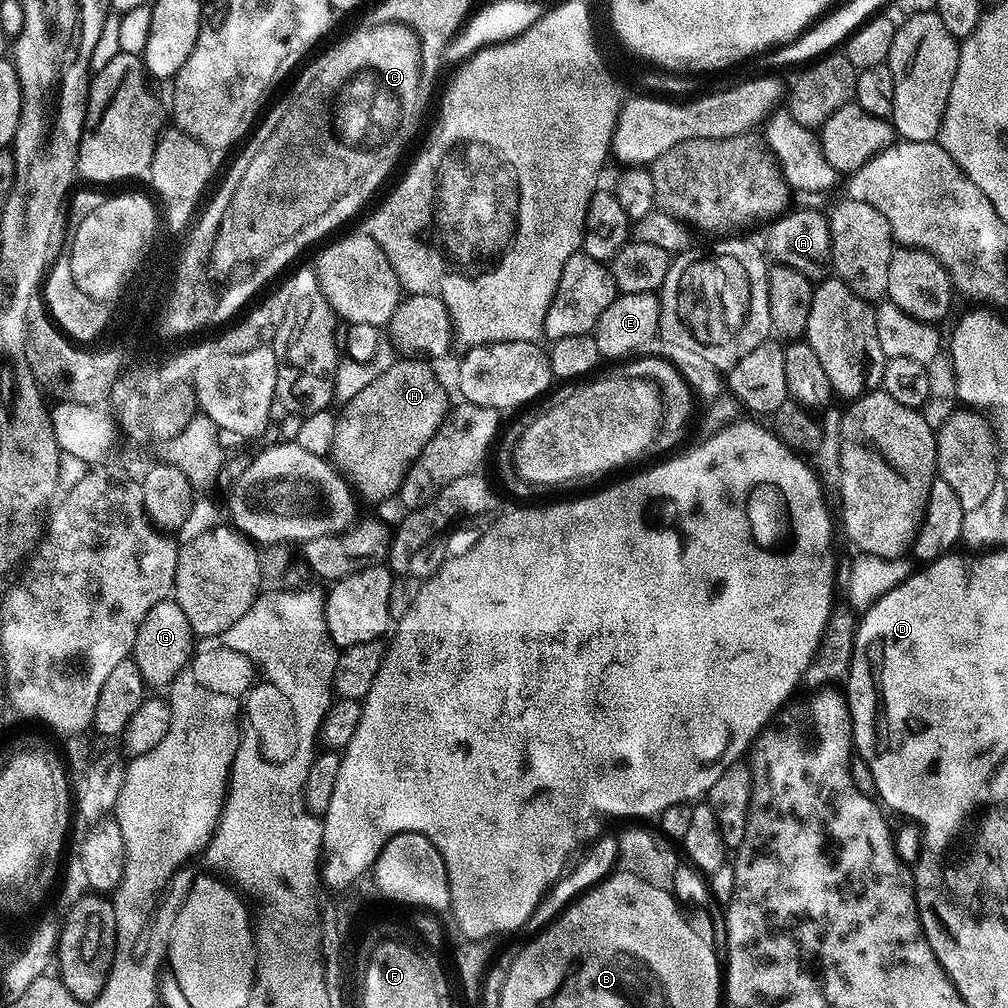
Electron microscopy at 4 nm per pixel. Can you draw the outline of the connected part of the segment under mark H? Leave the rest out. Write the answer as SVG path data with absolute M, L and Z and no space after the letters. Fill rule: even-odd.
M420 358L399 359L372 383L345 403L343 414L337 419L335 438L330 454L333 463L340 467L355 491L363 498L382 500L401 491L409 467L427 442L434 436L440 424L450 411L448 394L435 372Z

